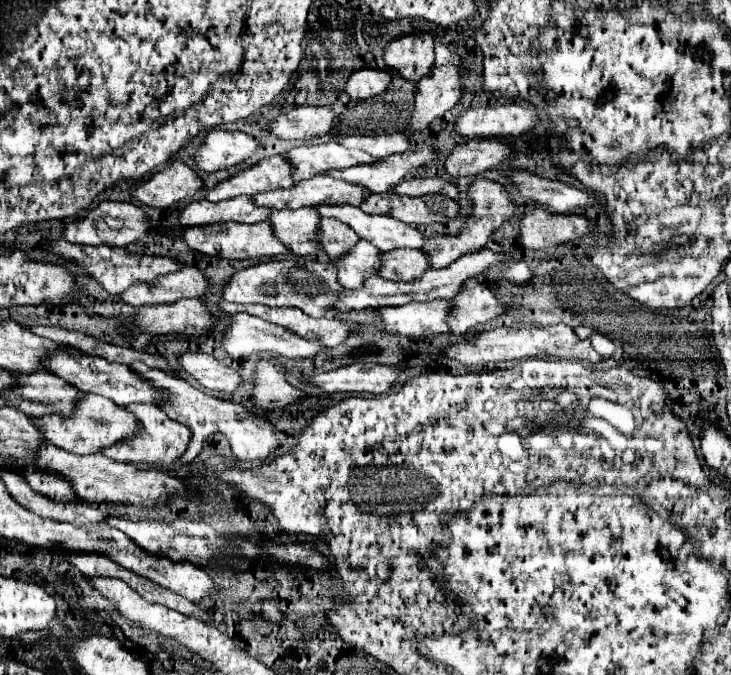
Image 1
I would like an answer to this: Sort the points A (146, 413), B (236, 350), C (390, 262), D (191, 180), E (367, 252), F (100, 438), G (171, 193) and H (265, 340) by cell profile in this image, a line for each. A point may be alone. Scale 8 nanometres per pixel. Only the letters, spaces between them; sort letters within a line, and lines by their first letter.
A
B H
C
D G
E
F

